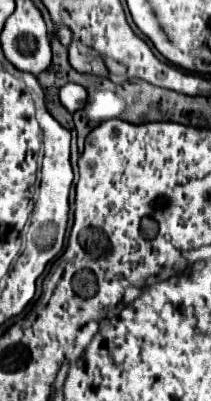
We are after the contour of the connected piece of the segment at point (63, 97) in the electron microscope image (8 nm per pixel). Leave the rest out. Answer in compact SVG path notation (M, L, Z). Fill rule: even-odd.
M66 83L66 85L60 89L58 97L60 97L60 103L62 103L70 113L74 113L74 111L78 111L78 109L82 109L82 107L86 105L88 93L86 93L84 87L80 87L80 85L76 85L76 83Z

